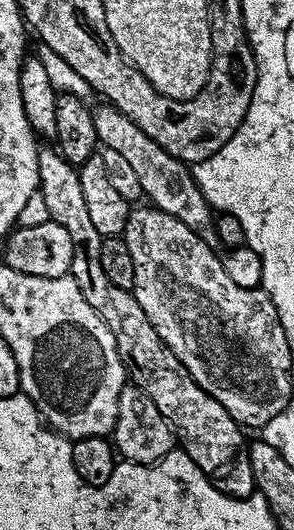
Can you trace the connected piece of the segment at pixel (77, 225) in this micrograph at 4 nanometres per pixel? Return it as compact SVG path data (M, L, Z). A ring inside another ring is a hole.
M54 147L39 149L39 193L45 198L45 206L49 206L51 219L56 220L69 234L73 241L73 266L70 276L81 286L81 294L85 294L85 302L97 310L99 317L109 326L113 338L117 342L117 354L127 371L128 381L139 388L149 398L153 398L153 406L161 410L163 417L171 423L175 430L178 447L182 448L193 462L211 480L211 485L221 490L226 496L245 500L256 491L253 478L253 466L249 462L248 445L243 444L244 429L210 396L185 370L185 366L169 350L169 346L153 330L153 322L145 318L145 310L137 302L134 291L127 291L115 286L105 274L101 266L101 246L104 237L97 234L93 222L89 219L89 209L85 207L85 198L81 194L81 182L76 165L60 156Z

